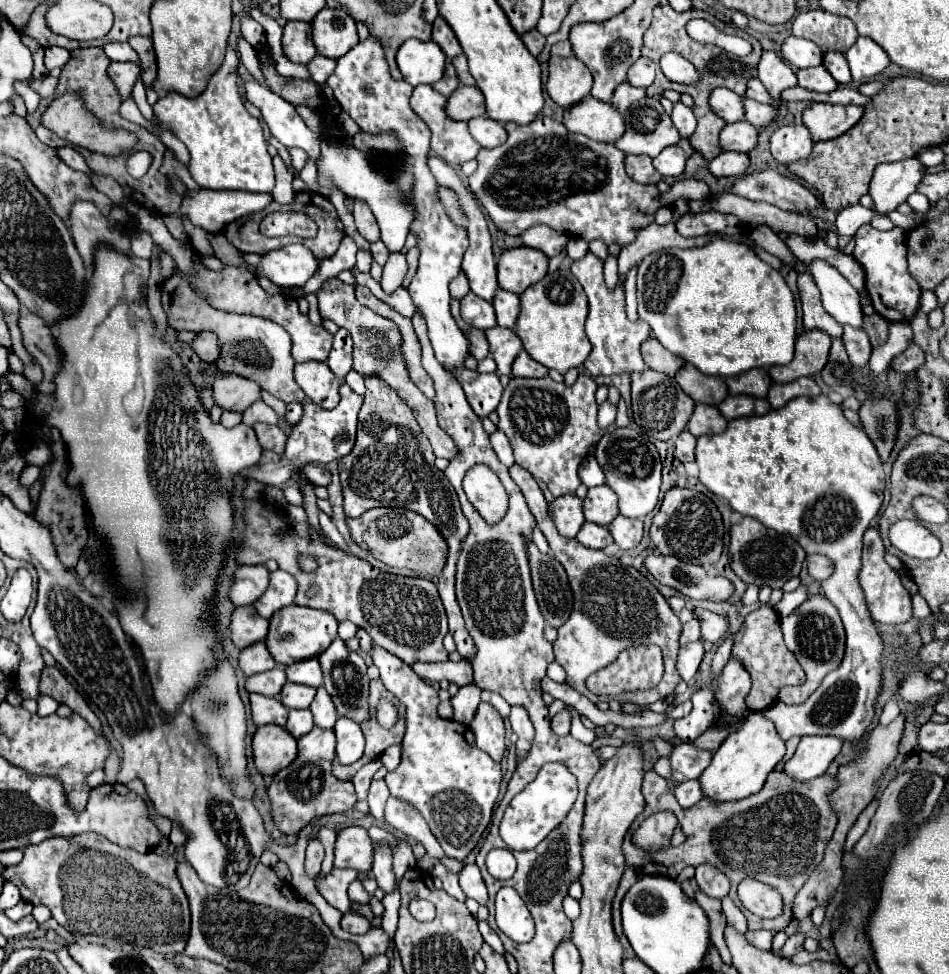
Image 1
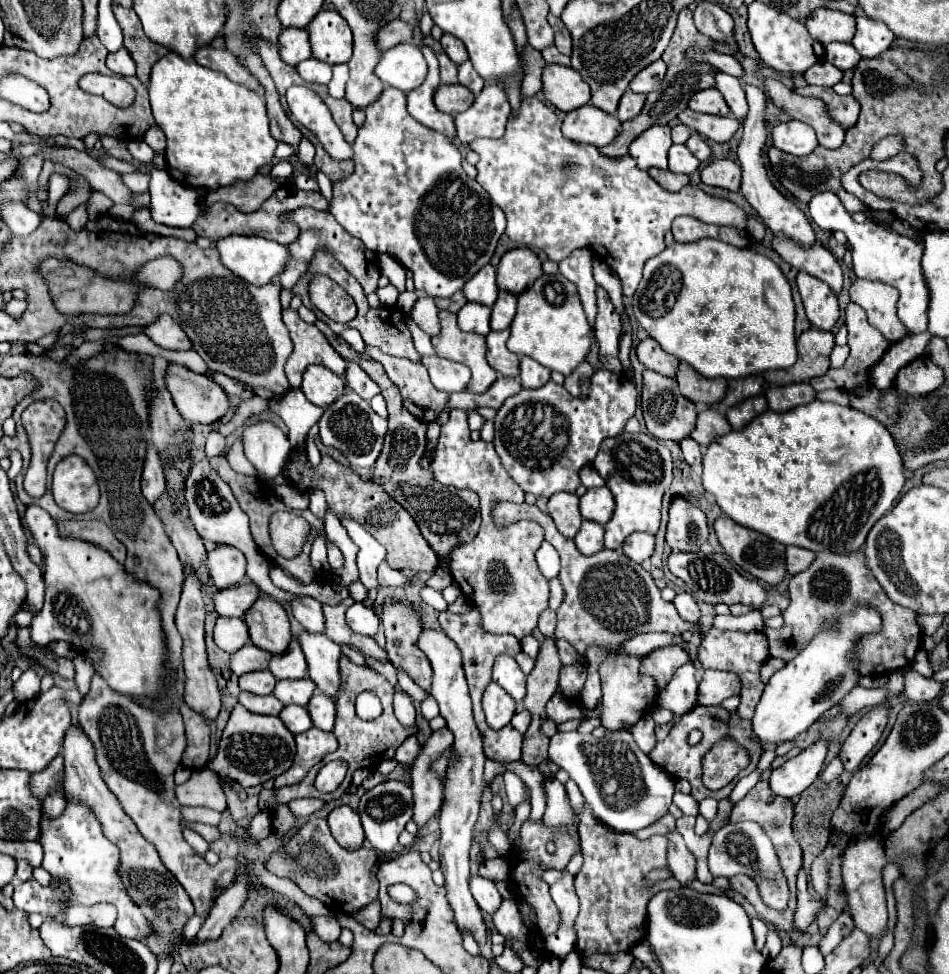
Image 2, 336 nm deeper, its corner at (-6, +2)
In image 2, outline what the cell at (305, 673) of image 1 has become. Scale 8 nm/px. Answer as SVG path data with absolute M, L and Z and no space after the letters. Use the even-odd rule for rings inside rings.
M278 601L286 610L291 631L293 634L293 641L288 645L288 649L280 655L272 655L270 659L270 671L276 679L302 679L306 675L306 659L302 655L302 649L296 643L298 633L302 631L303 627L296 621L292 615L291 608L287 603Z

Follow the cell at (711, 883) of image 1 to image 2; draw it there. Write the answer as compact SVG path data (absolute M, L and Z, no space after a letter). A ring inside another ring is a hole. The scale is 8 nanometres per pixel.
M744 821L744 823L728 823L724 825L714 837L712 845L708 851L708 867L714 877L734 877L734 875L750 875L758 883L760 889L766 889L766 905L772 909L782 911L788 907L788 881L786 875L780 867L776 849L766 835L766 831L754 823L754 821Z

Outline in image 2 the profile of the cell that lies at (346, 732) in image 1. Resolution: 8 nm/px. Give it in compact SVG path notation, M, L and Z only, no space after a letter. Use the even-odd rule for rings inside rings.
M302 629L296 637L300 643L306 663L308 663L308 675L316 683L316 687L326 693L330 699L336 699L340 689L340 675L338 675L338 655L340 645L330 641L324 633L310 633Z

